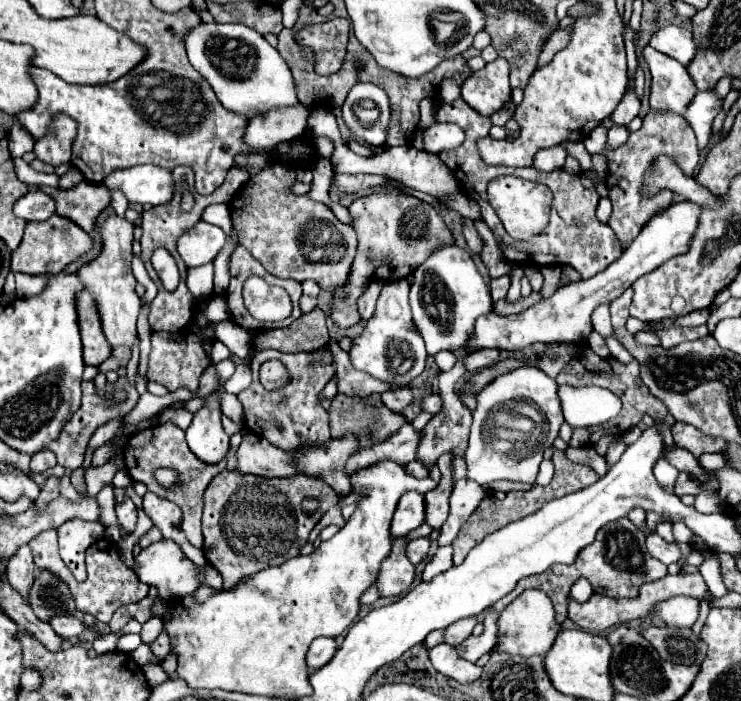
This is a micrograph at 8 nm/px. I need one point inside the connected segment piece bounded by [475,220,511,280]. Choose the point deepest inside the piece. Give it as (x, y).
(495, 262)

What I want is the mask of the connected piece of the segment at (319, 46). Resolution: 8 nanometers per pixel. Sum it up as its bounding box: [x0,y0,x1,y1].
[295,18,349,74]

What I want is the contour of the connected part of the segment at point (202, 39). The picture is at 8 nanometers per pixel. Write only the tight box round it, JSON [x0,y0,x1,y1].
[183,24,297,118]

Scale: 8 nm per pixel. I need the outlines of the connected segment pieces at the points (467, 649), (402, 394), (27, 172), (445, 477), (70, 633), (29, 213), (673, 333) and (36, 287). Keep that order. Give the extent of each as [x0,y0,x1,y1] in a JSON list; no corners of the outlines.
[[457,610,499,662],[381,388,413,412],[15,158,59,186],[425,452,455,530],[49,616,85,638],[13,190,55,222],[657,326,707,348],[15,274,47,296]]

